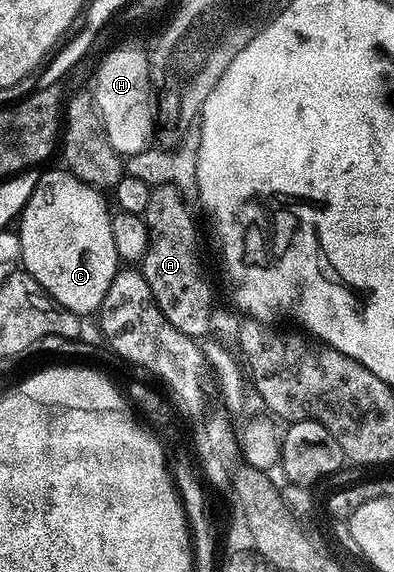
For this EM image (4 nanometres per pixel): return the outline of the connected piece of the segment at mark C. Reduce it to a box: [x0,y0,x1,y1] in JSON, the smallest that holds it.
[18,168,118,315]

